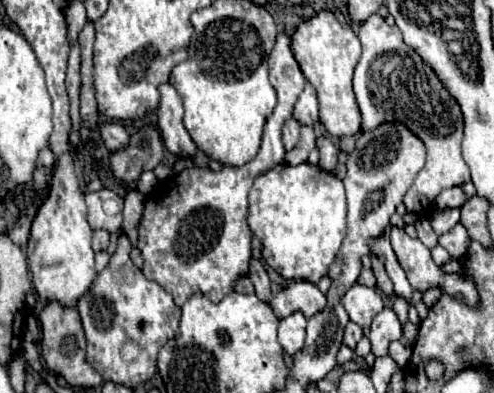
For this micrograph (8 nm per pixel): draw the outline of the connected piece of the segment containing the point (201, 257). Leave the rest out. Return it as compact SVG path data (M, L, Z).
M287 34L277 36L269 56L269 80L277 92L277 106L265 124L261 148L251 162L239 168L225 166L221 172L193 166L177 174L179 184L175 176L147 196L137 242L143 256L143 274L163 286L179 308L193 294L221 302L235 290L237 278L247 274L253 238L247 226L247 194L257 174L285 160L281 126L293 114L293 106L307 82L291 52L291 38Z

